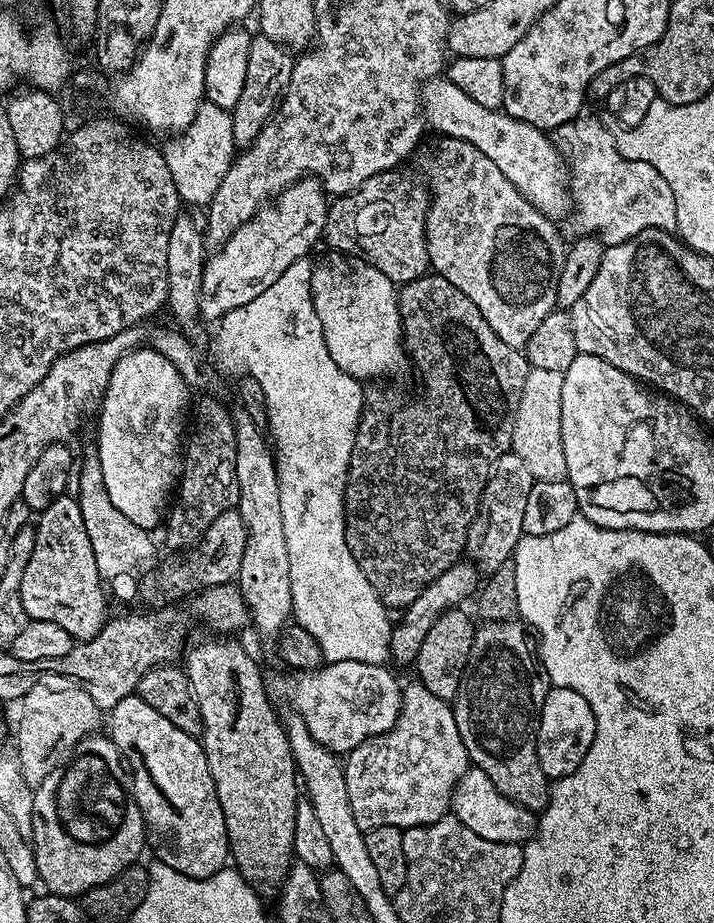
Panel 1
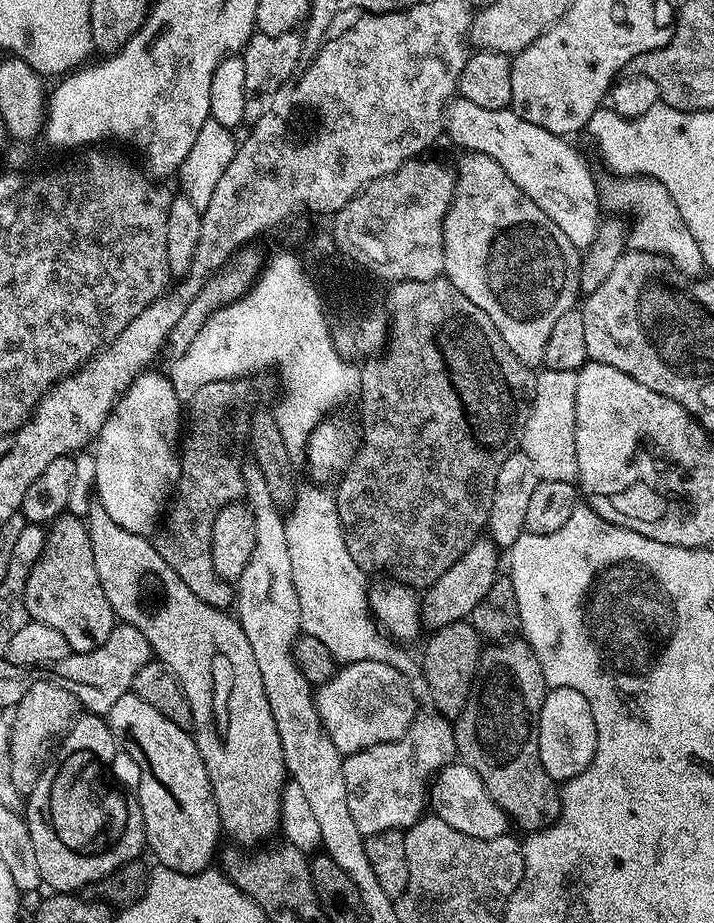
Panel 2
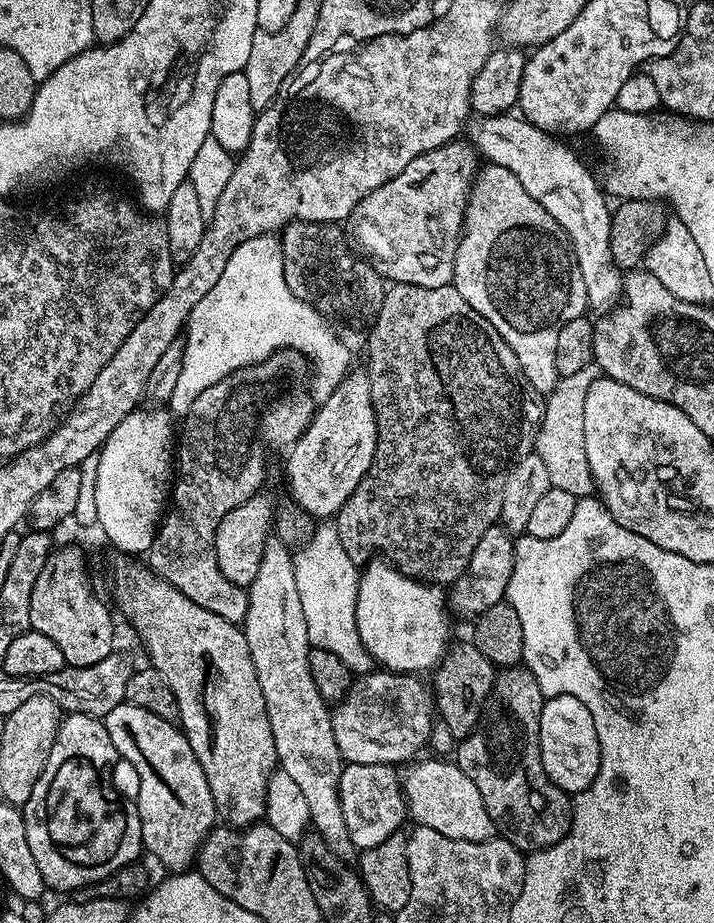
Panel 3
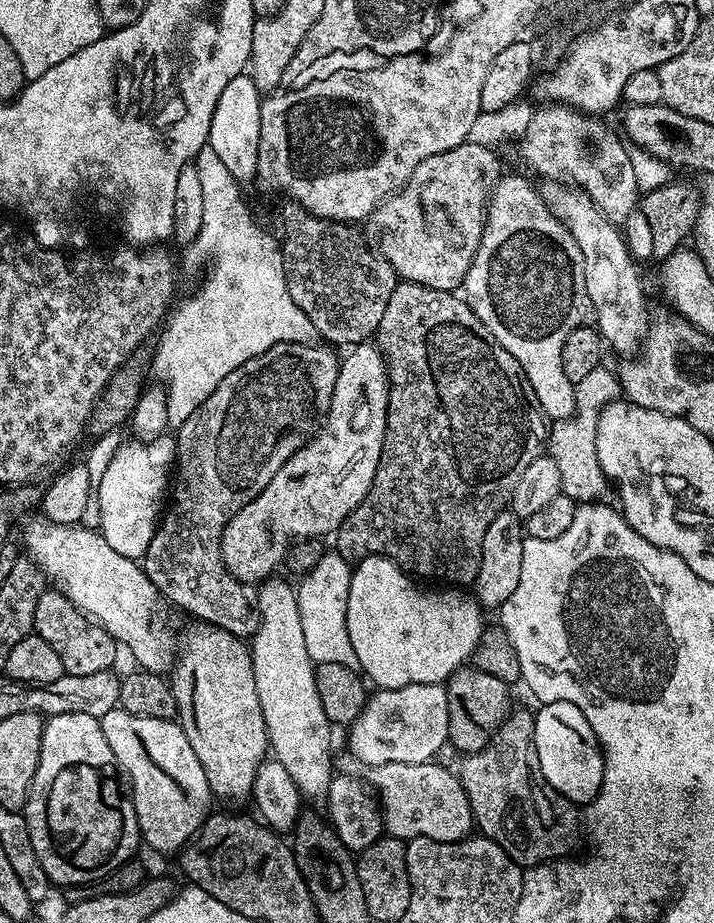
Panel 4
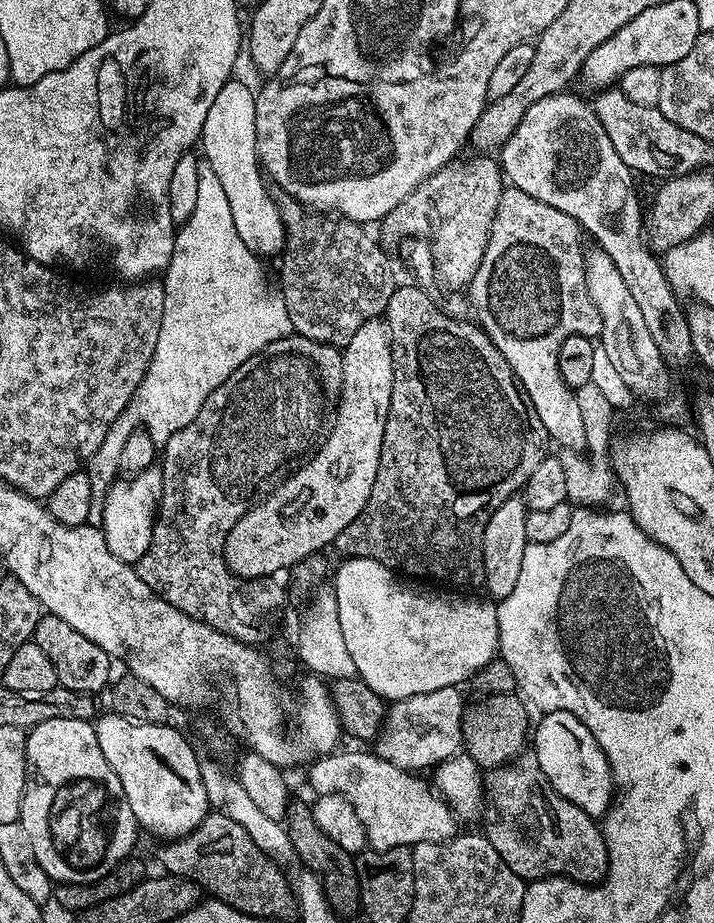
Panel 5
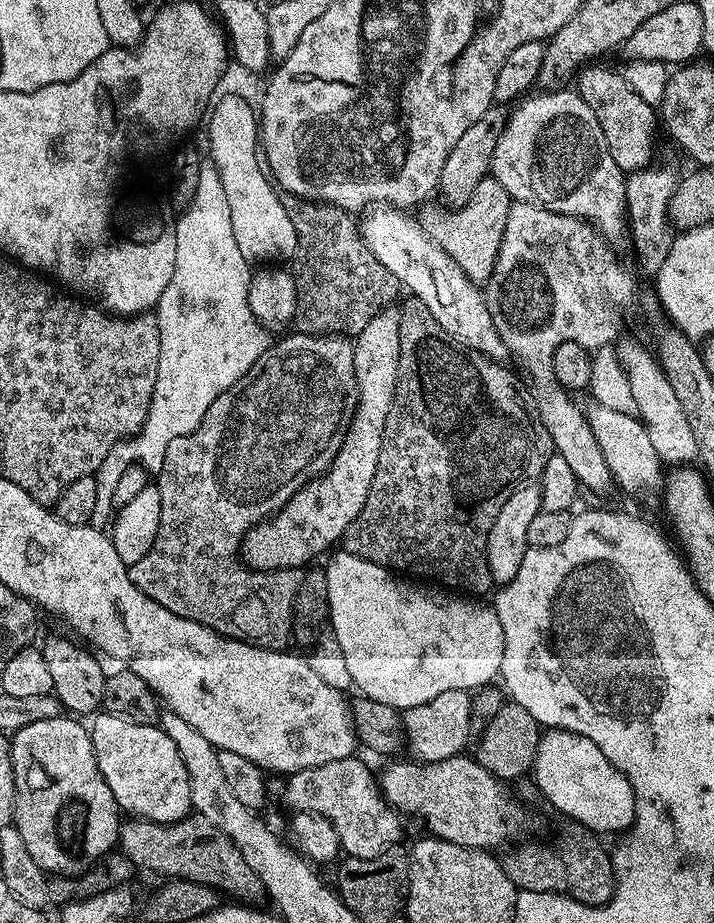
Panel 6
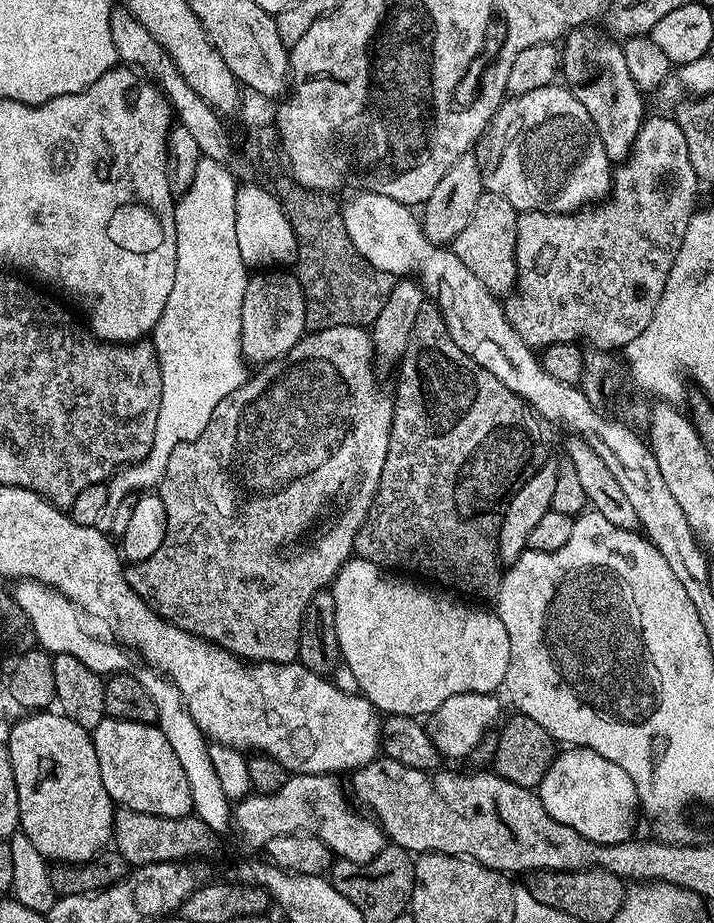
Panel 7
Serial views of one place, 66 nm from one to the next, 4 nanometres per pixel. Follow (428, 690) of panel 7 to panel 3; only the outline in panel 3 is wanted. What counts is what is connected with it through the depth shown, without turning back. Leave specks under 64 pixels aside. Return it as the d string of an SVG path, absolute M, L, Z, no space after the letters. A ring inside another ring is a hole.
M383 558L363 565L356 594L356 626L369 656L387 671L424 674L420 672L435 669L450 647L448 612L443 587L411 580Z

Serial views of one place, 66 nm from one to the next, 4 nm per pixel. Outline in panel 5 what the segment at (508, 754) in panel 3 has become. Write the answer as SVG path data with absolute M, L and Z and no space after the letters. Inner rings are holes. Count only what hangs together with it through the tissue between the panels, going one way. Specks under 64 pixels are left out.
M525 750L516 759L501 768L491 769L483 777L486 807L482 812L483 835L488 837L502 862L512 873L525 882L545 880L547 876L567 876L581 884L589 886L603 881L608 874L608 851L601 825L591 816L587 816L578 806L569 800L563 800L548 785L548 780L538 766L535 751Z

